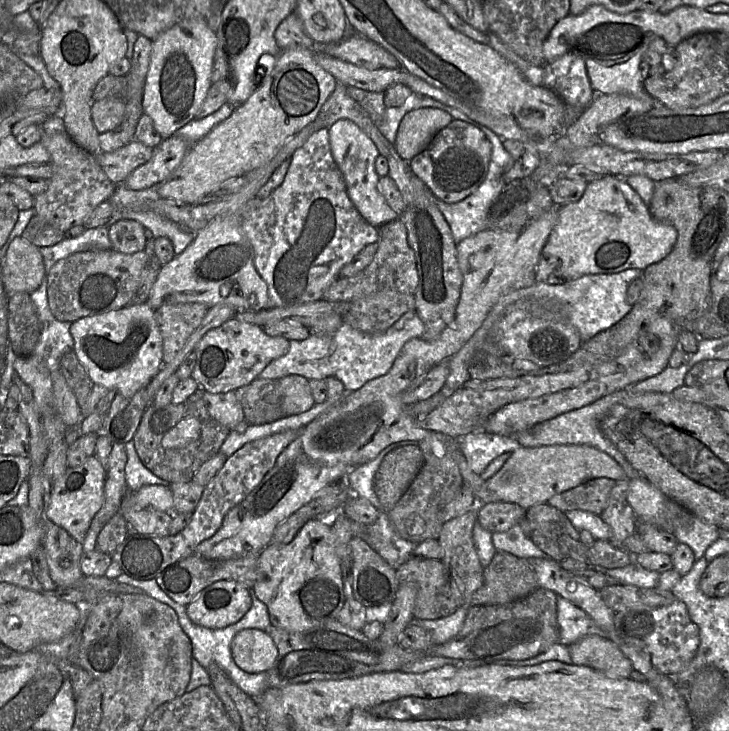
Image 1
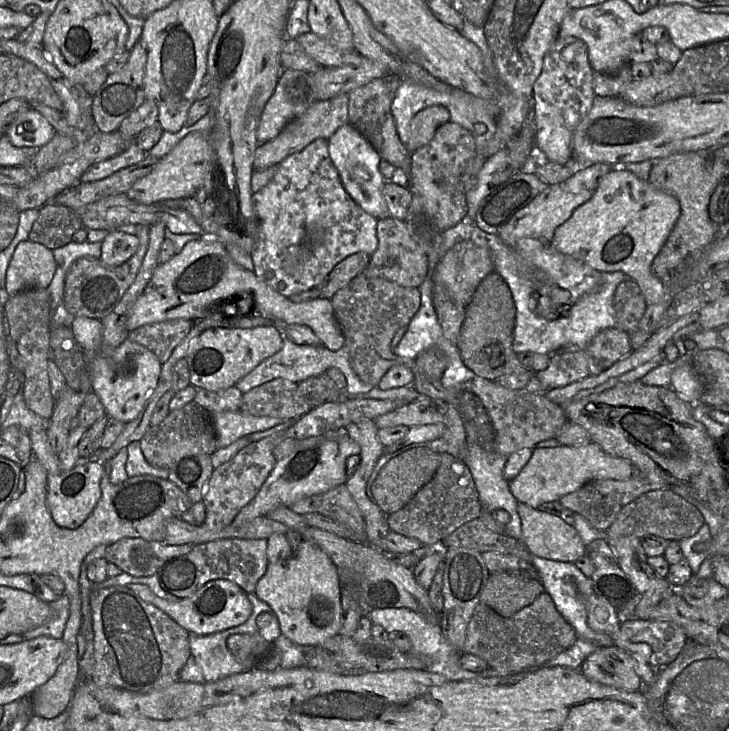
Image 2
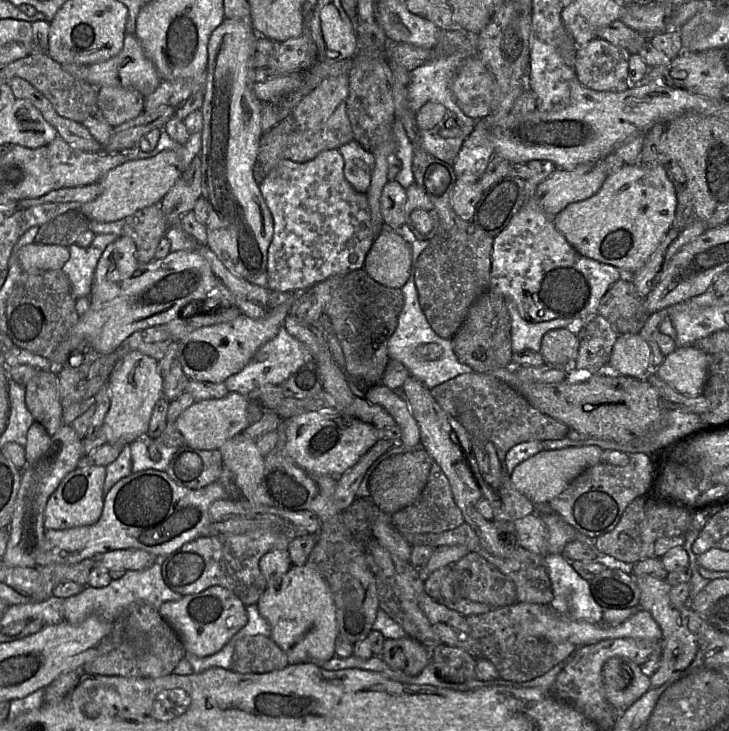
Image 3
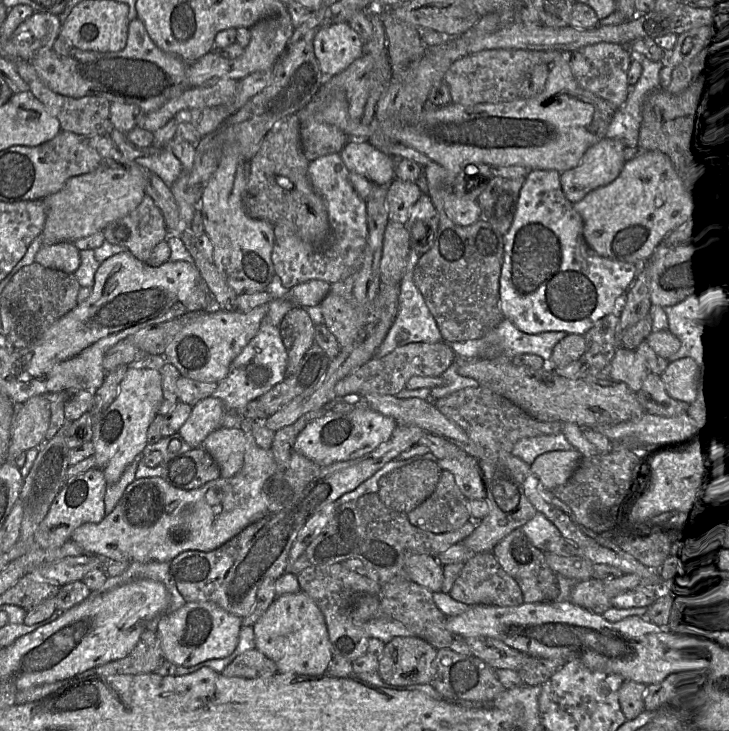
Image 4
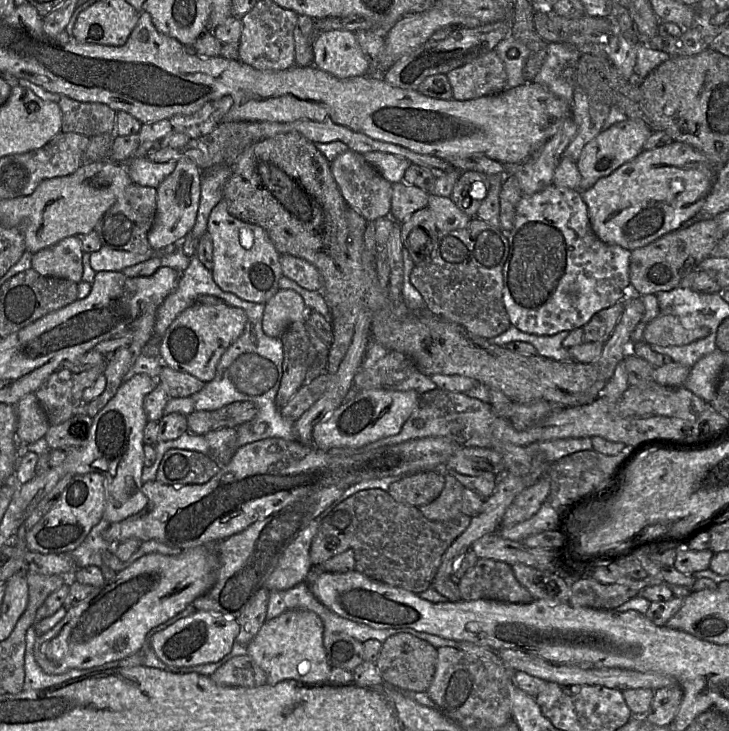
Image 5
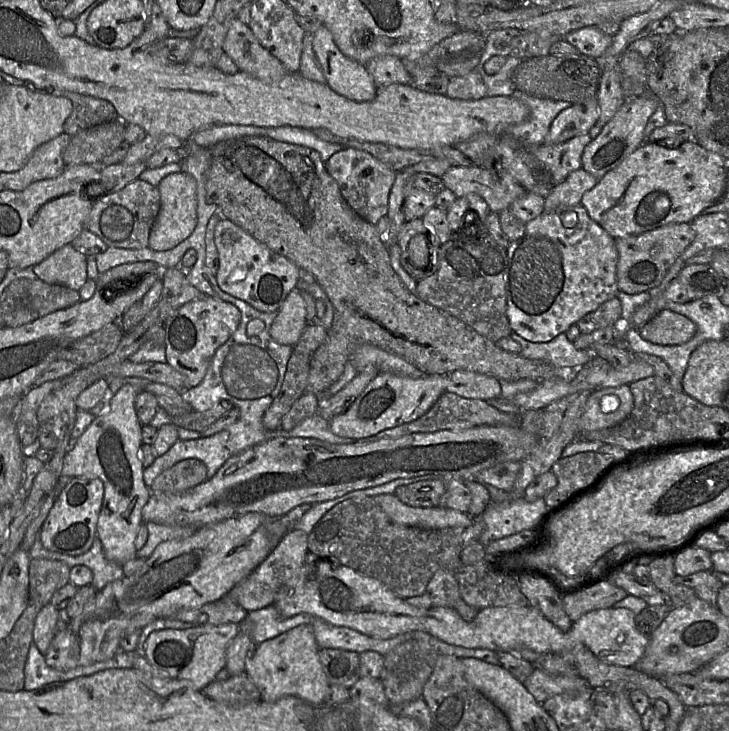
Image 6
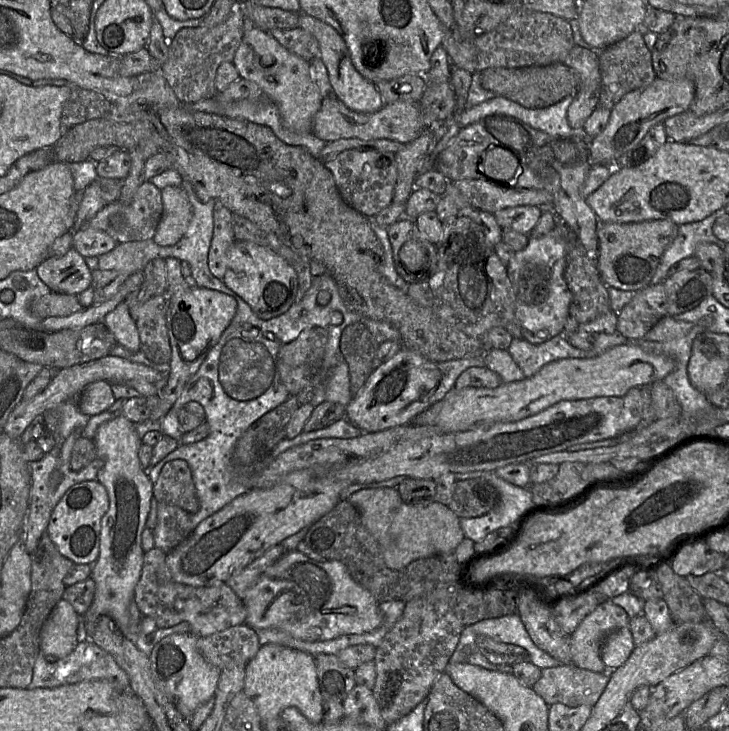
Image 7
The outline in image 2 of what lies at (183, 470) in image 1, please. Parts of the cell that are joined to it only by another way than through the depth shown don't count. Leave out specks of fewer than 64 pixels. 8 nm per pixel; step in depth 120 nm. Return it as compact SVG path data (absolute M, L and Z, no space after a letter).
M194 400L180 409L170 411L160 424L151 425L139 441L147 462L169 470L189 455L197 453L212 455L218 449L218 444L211 417L212 414Z

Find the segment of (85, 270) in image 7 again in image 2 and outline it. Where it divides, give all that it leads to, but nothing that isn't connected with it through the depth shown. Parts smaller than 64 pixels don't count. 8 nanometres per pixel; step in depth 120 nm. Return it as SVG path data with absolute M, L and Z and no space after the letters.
M29 239L20 241L6 270L5 291L8 297L29 288L47 288L56 267L51 249Z

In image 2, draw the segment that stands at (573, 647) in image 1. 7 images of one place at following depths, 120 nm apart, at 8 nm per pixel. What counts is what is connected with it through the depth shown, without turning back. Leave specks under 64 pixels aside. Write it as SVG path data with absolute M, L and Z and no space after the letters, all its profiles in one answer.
M615 646L595 649L580 666L582 674L594 682L636 692L642 689L635 660Z

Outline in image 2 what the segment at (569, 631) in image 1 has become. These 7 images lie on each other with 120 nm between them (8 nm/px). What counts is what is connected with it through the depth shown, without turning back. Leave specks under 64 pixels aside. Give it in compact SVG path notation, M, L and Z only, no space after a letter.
M532 556L530 562L536 569L537 579L544 586L545 592L552 598L556 610L575 630L577 639L585 639L597 647L612 646L610 637L593 631L587 623L585 599L594 593L591 579L584 576L571 562L550 560L538 556Z

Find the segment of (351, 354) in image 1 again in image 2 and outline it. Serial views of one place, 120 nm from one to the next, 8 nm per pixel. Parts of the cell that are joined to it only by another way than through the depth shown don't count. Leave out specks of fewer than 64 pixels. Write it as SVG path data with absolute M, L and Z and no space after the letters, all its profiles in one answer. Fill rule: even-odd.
M426 277L418 287L421 296L420 308L410 320L406 332L393 353L402 358L412 358L427 350L442 337L442 328L432 301L433 281ZM284 336L282 348L262 361L250 373L235 385L242 393L276 378L284 378L299 383L309 377L321 376L330 368L339 369L346 381L346 391L350 395L358 395L370 391L373 385L363 382L351 367L348 349L343 345L339 350L332 351L324 345L298 345Z

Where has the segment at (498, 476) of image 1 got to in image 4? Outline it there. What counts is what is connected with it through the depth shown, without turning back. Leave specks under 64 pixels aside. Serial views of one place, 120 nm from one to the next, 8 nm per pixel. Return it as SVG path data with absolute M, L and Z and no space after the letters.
M576 449L550 451L539 455L530 470L547 490L554 491L572 476L582 458Z

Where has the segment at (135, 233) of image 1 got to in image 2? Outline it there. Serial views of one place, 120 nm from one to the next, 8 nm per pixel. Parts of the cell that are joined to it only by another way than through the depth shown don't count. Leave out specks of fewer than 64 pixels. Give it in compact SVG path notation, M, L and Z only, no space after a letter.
M109 231L102 242L100 260L108 266L119 266L130 259L137 251L139 239L136 234L122 231Z

